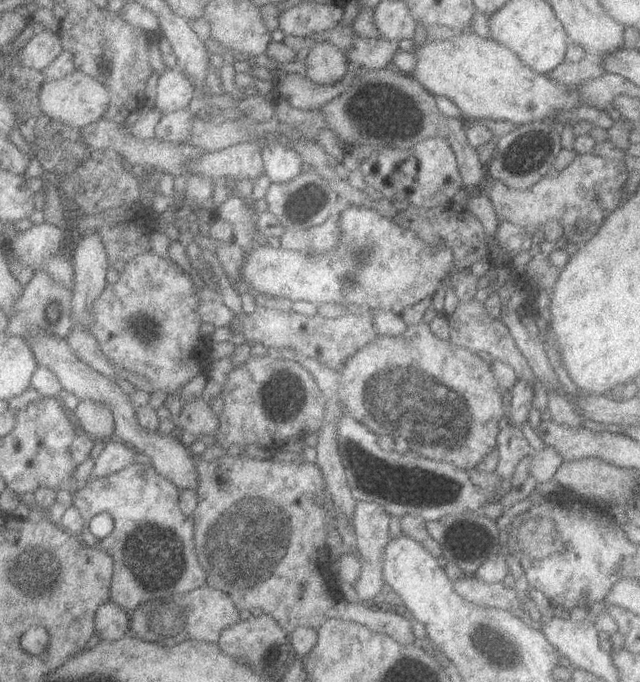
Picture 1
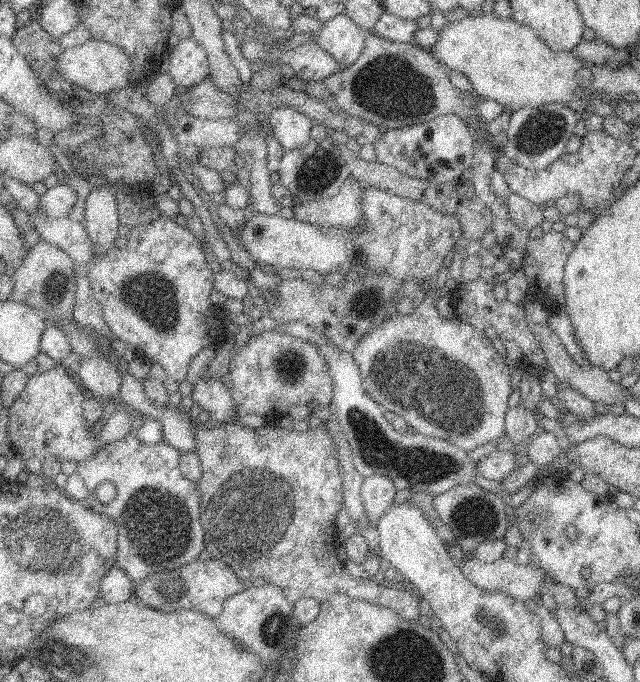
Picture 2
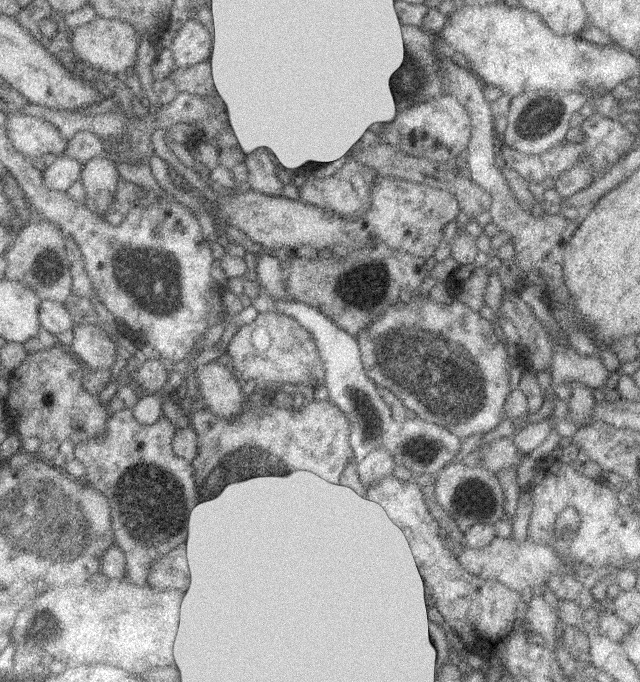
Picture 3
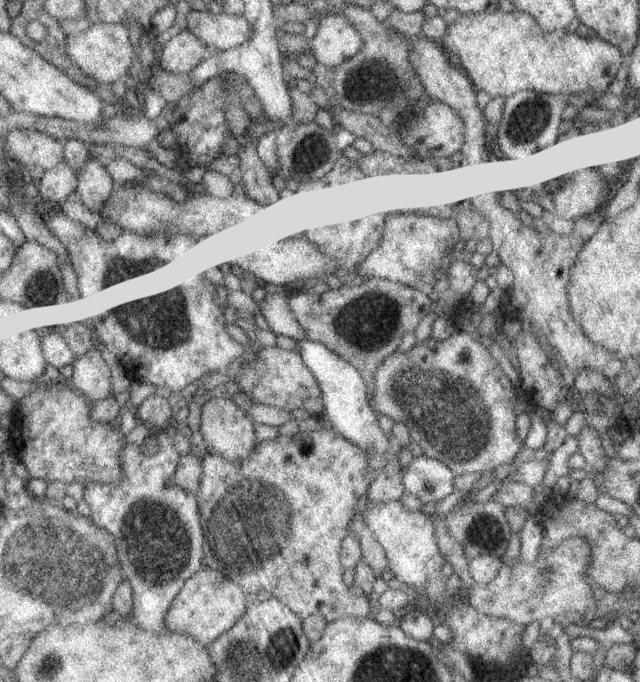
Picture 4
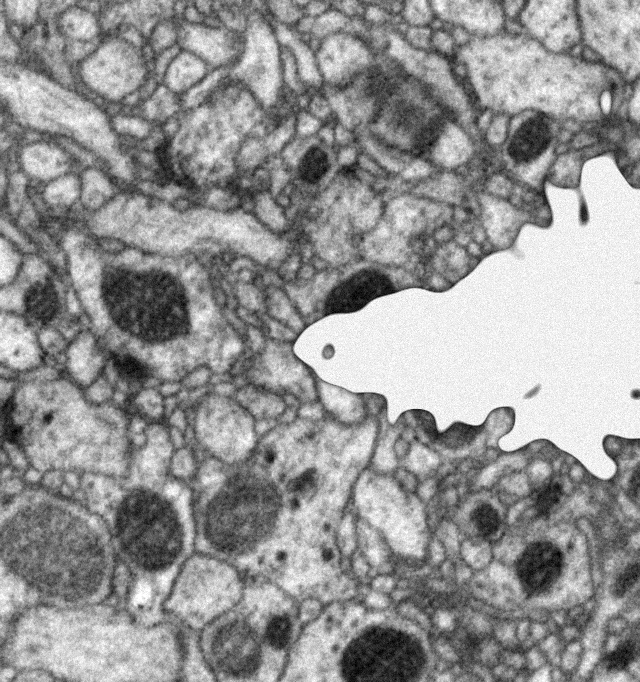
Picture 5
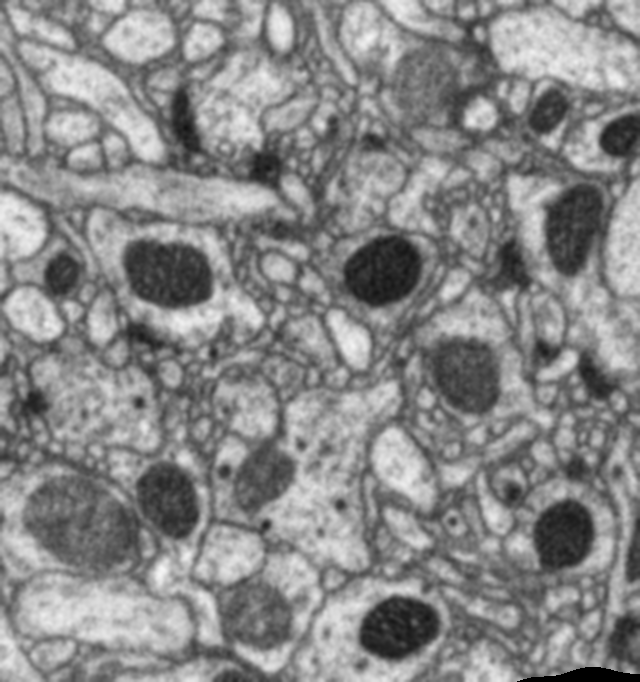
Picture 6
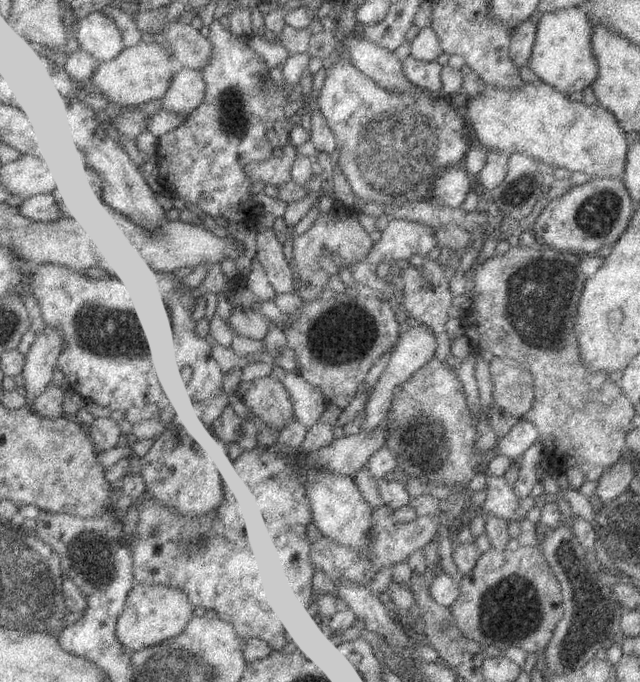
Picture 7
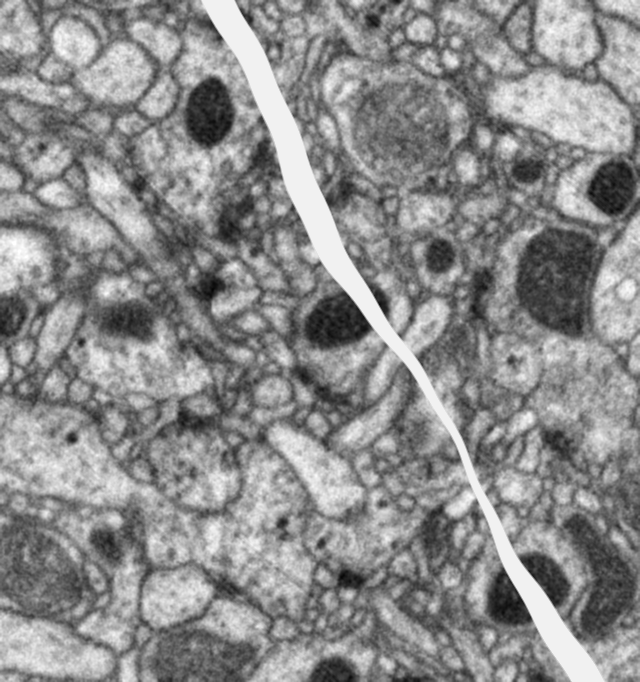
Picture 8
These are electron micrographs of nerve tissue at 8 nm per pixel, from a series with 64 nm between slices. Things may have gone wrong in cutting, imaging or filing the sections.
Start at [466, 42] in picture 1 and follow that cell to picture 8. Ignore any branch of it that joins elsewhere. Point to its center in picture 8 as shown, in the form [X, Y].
[589, 115]

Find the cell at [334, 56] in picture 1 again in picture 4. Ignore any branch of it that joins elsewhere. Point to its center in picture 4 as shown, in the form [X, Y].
[337, 40]

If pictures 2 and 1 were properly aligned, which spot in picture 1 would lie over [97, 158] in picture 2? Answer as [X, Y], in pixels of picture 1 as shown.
[83, 192]

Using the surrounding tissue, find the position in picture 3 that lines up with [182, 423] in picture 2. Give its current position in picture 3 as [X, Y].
[180, 401]

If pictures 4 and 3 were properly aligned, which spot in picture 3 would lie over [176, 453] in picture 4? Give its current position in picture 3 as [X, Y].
[170, 422]

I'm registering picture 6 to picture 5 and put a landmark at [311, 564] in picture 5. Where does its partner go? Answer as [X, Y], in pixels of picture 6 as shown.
[334, 531]

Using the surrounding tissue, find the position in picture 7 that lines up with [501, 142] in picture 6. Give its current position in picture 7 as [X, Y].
[467, 215]

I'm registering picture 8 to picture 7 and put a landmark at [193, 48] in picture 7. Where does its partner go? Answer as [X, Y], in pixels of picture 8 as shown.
[166, 48]

